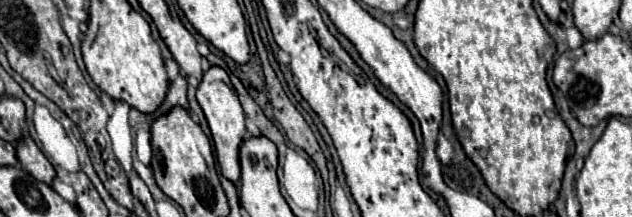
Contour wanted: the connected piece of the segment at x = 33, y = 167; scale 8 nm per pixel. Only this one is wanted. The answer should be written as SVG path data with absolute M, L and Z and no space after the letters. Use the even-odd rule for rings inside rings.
M24 135L16 143L16 157L18 157L22 169L26 169L38 181L52 185L52 179L56 177L56 171L54 171L52 163L44 157L44 153L36 147L36 143L32 141L30 135Z

